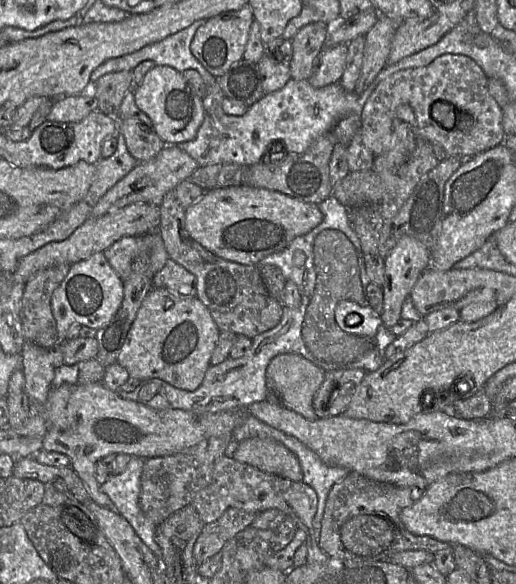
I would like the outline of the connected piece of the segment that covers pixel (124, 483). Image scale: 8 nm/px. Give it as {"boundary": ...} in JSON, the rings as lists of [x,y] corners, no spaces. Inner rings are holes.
{"boundary":[[[133,456],[127,464],[126,469],[118,475],[110,474],[107,481],[100,485],[100,490],[110,498],[113,509],[129,522],[139,538],[149,547],[159,560],[162,560],[162,550],[155,542],[156,525],[144,515],[139,506],[140,477],[144,462],[144,458]]]}

